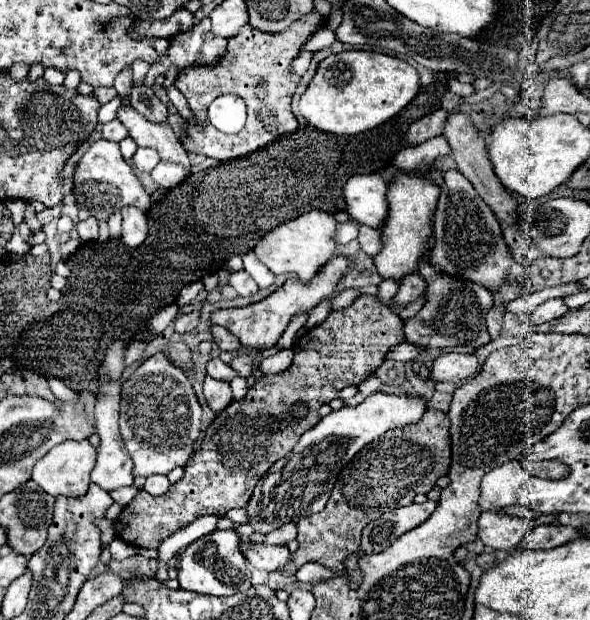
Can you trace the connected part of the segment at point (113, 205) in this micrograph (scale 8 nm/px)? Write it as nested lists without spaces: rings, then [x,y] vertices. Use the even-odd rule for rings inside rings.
[[[107,140],[91,144],[91,148],[77,162],[73,174],[73,194],[79,208],[87,208],[101,222],[107,222],[109,216],[123,206],[135,206],[143,212],[151,206],[151,196],[143,190],[143,184],[133,174],[133,168],[123,160],[119,144]]]

